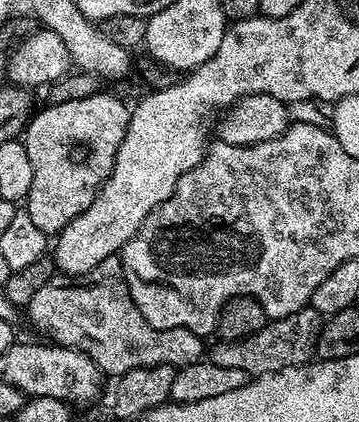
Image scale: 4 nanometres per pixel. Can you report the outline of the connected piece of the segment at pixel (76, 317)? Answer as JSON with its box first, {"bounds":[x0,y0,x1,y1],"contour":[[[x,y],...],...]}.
{"bounds":[28,268,205,378],"contour":[[[101,268],[83,276],[54,276],[31,294],[28,318],[34,327],[56,334],[55,343],[79,349],[92,358],[103,375],[119,378],[141,366],[169,364],[179,368],[203,359],[205,339],[186,327],[164,331],[153,327],[141,314],[119,273]]]}

